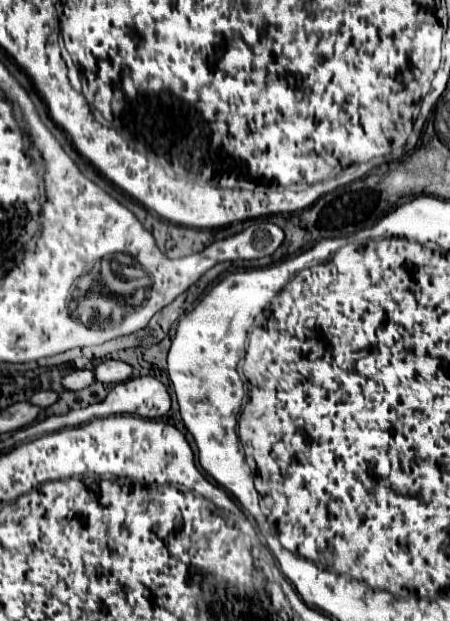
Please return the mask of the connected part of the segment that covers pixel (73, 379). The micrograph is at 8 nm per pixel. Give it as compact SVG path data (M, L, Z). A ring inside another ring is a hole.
M73 370L69 376L63 378L63 386L69 390L83 390L93 382L97 382L93 370Z

